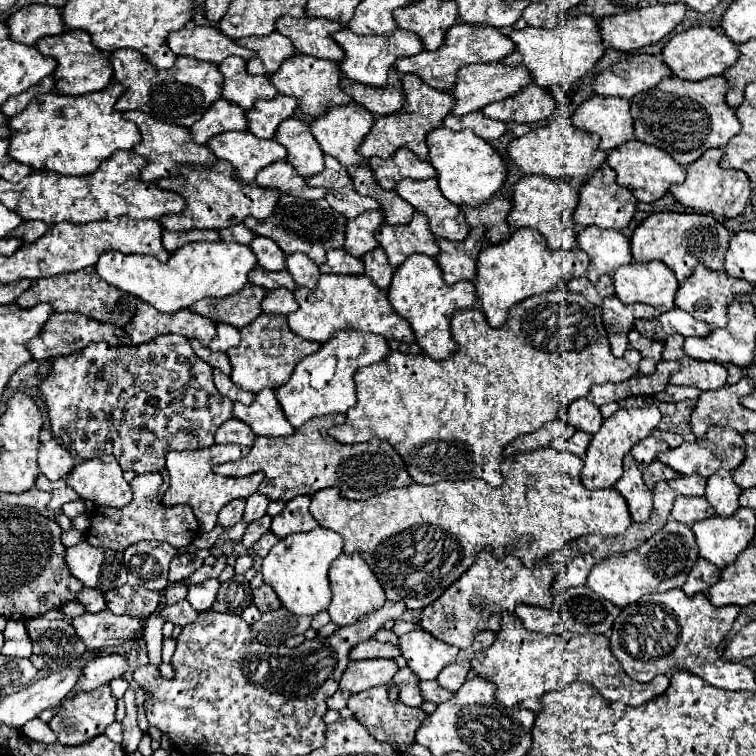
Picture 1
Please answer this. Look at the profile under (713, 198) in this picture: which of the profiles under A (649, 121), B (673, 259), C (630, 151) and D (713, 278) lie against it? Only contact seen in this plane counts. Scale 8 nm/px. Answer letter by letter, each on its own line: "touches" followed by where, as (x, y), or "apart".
A: touches (703, 153)
B: touches (708, 214)
C: touches (683, 180)
D: apart

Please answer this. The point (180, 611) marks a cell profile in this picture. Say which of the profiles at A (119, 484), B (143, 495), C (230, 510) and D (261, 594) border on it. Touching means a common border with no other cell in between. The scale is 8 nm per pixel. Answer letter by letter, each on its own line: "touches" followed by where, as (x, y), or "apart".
A: apart
B: apart
C: apart
D: apart

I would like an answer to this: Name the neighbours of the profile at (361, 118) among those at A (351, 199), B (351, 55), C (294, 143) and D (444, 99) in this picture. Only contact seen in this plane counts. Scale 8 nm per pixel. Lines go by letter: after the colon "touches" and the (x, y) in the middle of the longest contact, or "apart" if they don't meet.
A: touches (336, 159)
B: apart
C: touches (315, 138)
D: touches (362, 139)

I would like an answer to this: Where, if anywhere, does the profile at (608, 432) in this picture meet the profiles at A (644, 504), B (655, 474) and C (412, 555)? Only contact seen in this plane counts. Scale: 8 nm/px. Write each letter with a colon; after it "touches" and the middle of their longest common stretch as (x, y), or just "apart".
A: touches (622, 468)
B: apart
C: touches (587, 487)

